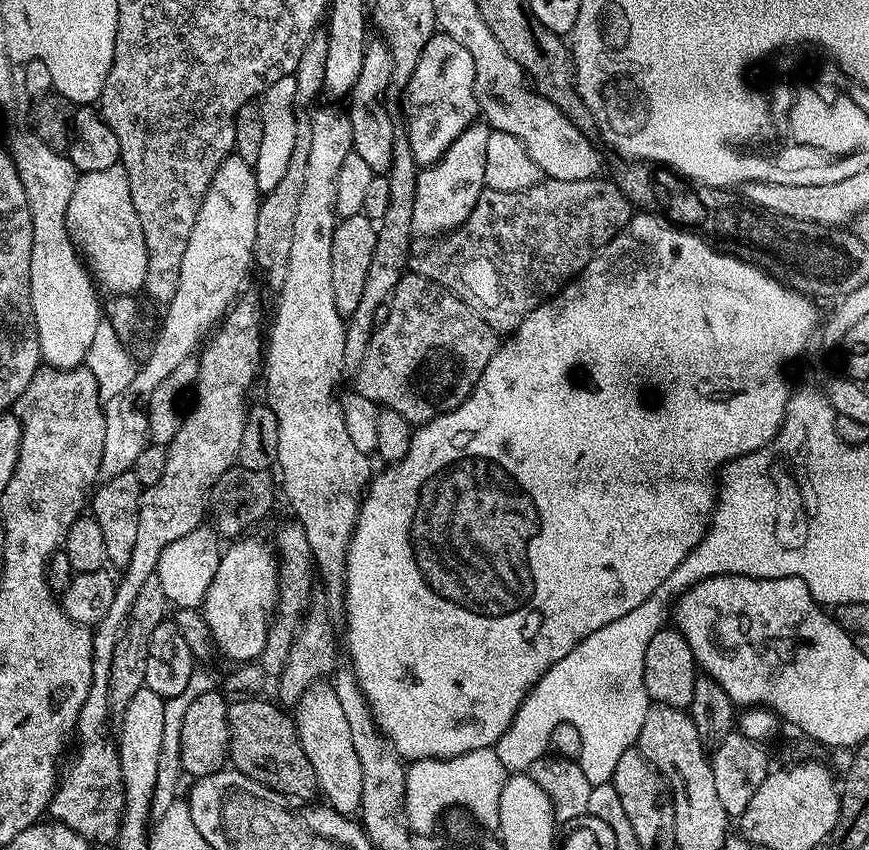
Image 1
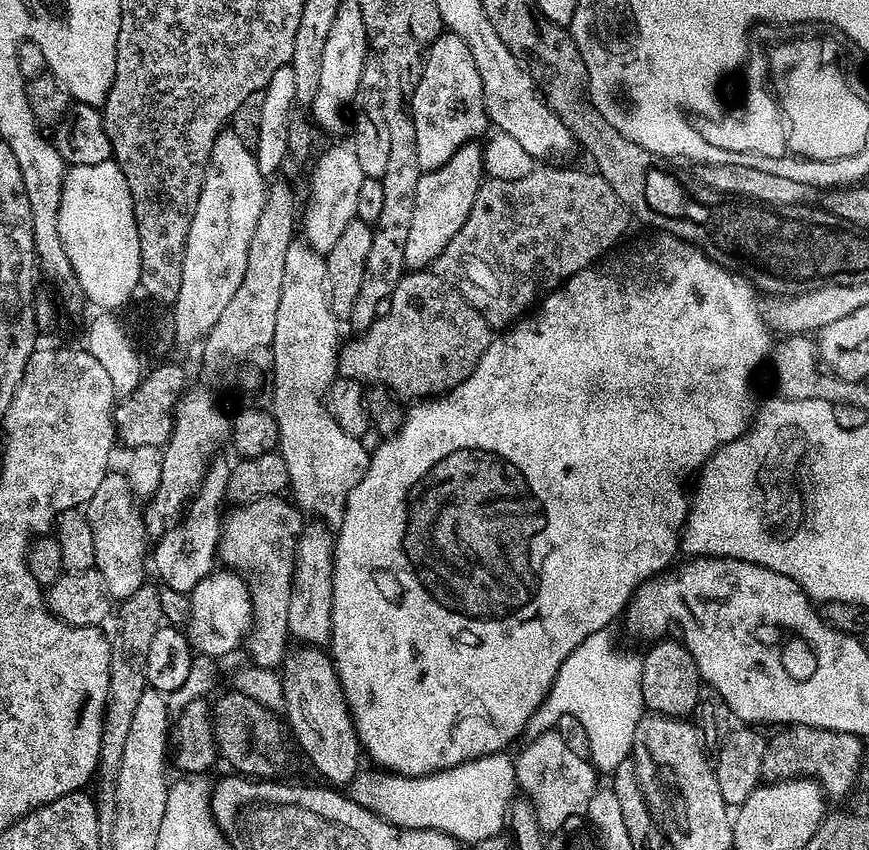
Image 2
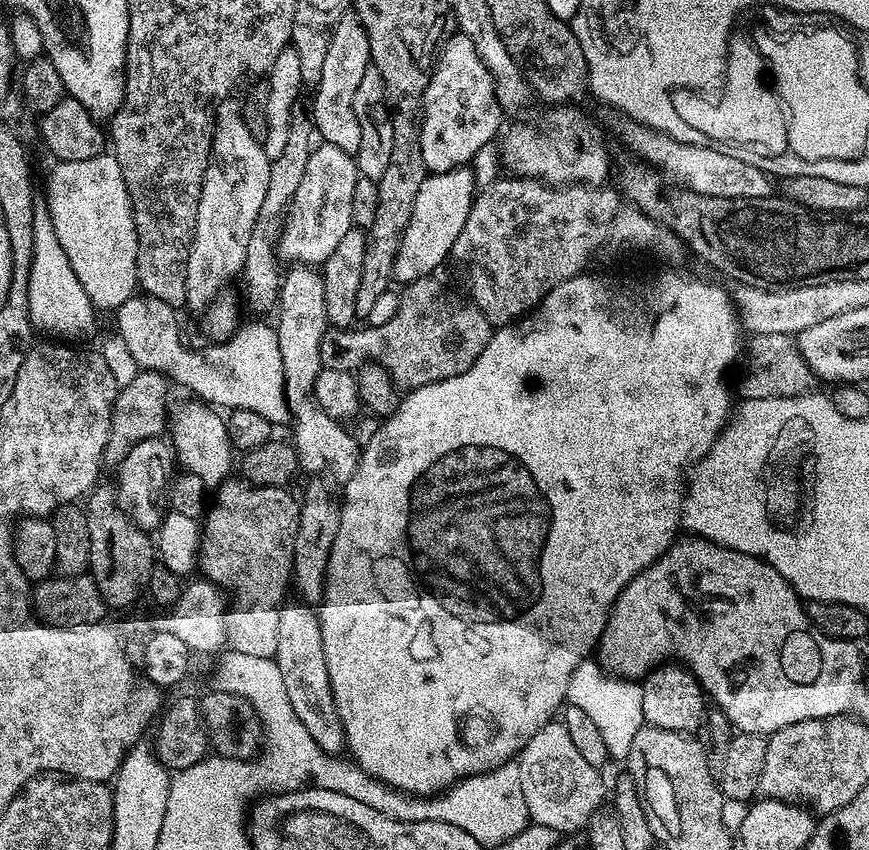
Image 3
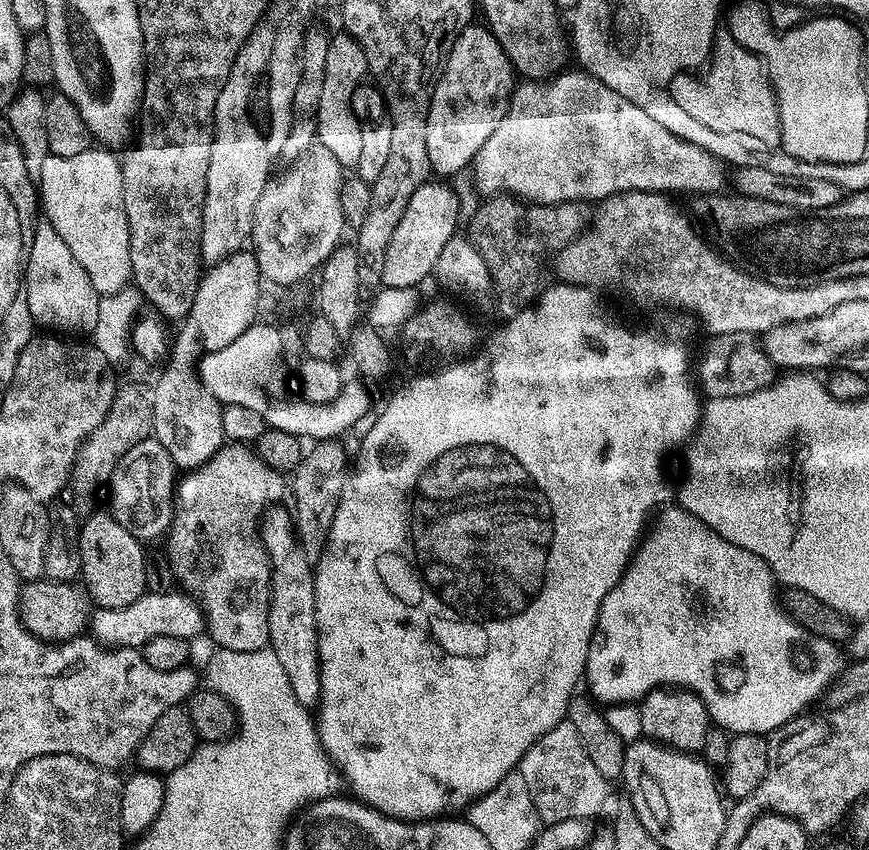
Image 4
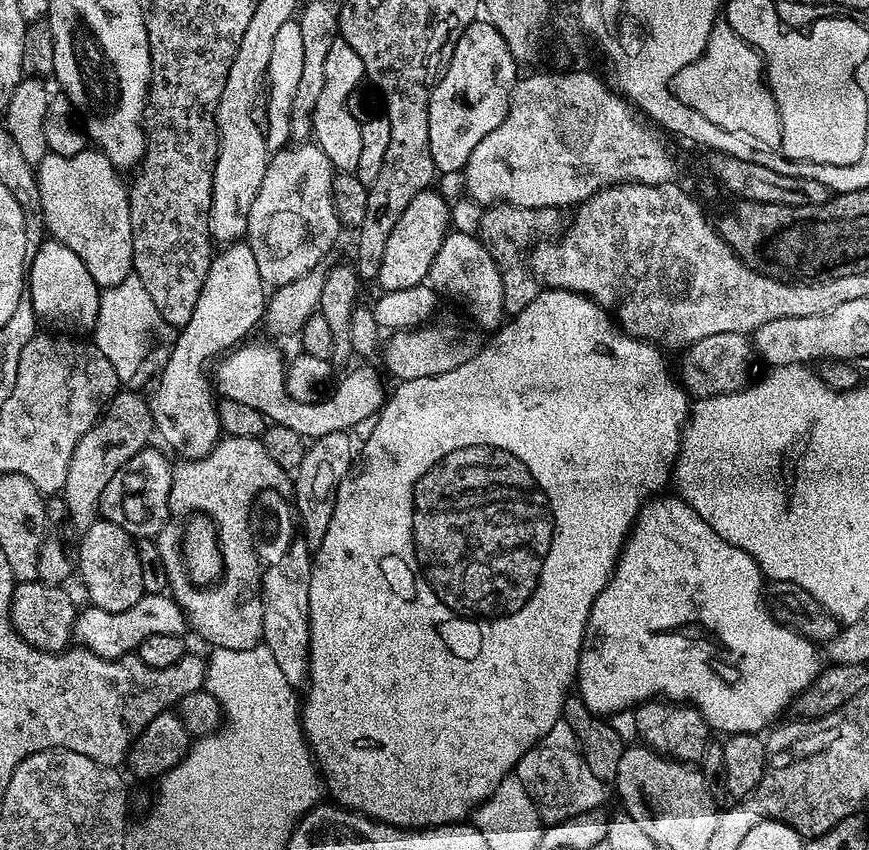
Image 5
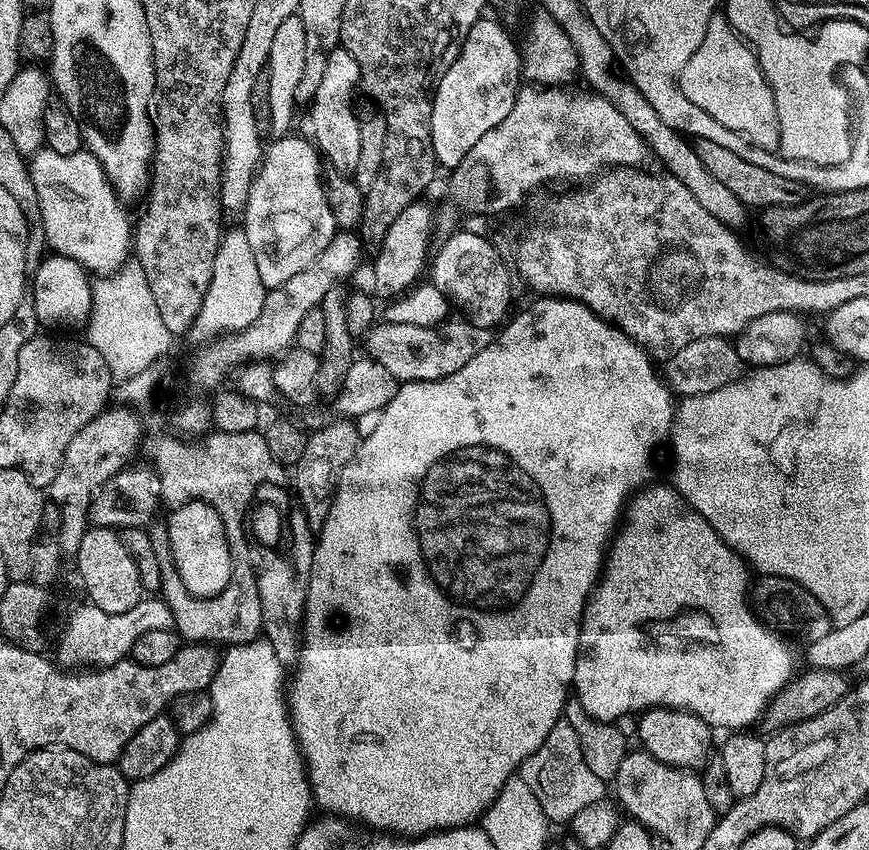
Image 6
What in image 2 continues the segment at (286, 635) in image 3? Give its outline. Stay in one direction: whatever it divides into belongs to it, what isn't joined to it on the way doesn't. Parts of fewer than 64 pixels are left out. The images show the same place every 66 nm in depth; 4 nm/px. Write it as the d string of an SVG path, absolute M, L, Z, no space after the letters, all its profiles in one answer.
M318 646L293 647L284 658L282 679L283 711L288 712L286 724L291 735L296 735L301 750L308 755L309 762L328 779L325 781L336 786L351 784L362 768L362 749L331 655Z

